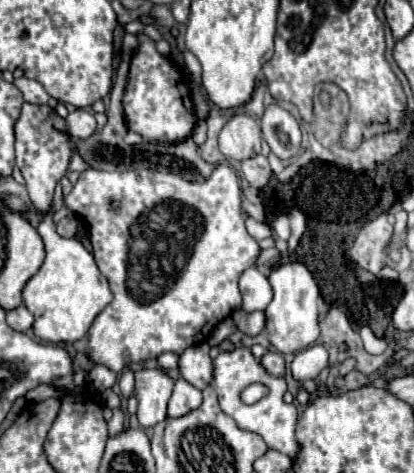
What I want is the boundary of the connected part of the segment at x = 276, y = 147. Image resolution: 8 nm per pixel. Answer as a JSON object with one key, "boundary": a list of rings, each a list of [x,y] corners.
{"boundary":[[[276,104],[268,106],[262,116],[262,138],[280,160],[294,158],[302,152],[302,132],[298,122],[288,110]]]}

